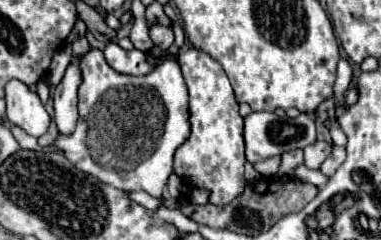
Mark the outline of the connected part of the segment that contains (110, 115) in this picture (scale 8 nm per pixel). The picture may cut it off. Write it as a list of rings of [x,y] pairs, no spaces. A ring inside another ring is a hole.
[[[90,48],[78,56],[82,84],[78,88],[78,126],[70,136],[58,136],[56,146],[82,172],[96,176],[104,184],[118,190],[144,190],[154,198],[162,198],[168,176],[174,172],[174,154],[190,136],[190,104],[188,88],[176,60],[166,58],[146,76],[130,76],[116,72],[104,58],[100,48]]]

